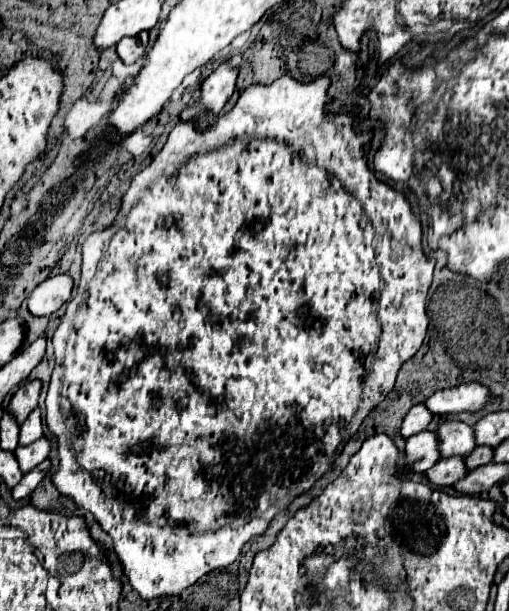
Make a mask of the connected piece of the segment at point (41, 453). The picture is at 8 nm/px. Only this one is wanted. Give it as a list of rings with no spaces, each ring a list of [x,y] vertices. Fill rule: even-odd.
[[[40,438],[28,446],[18,446],[16,448],[16,458],[20,464],[20,470],[26,474],[32,468],[36,468],[40,462],[44,462],[48,458],[52,450],[52,442],[48,438]]]

